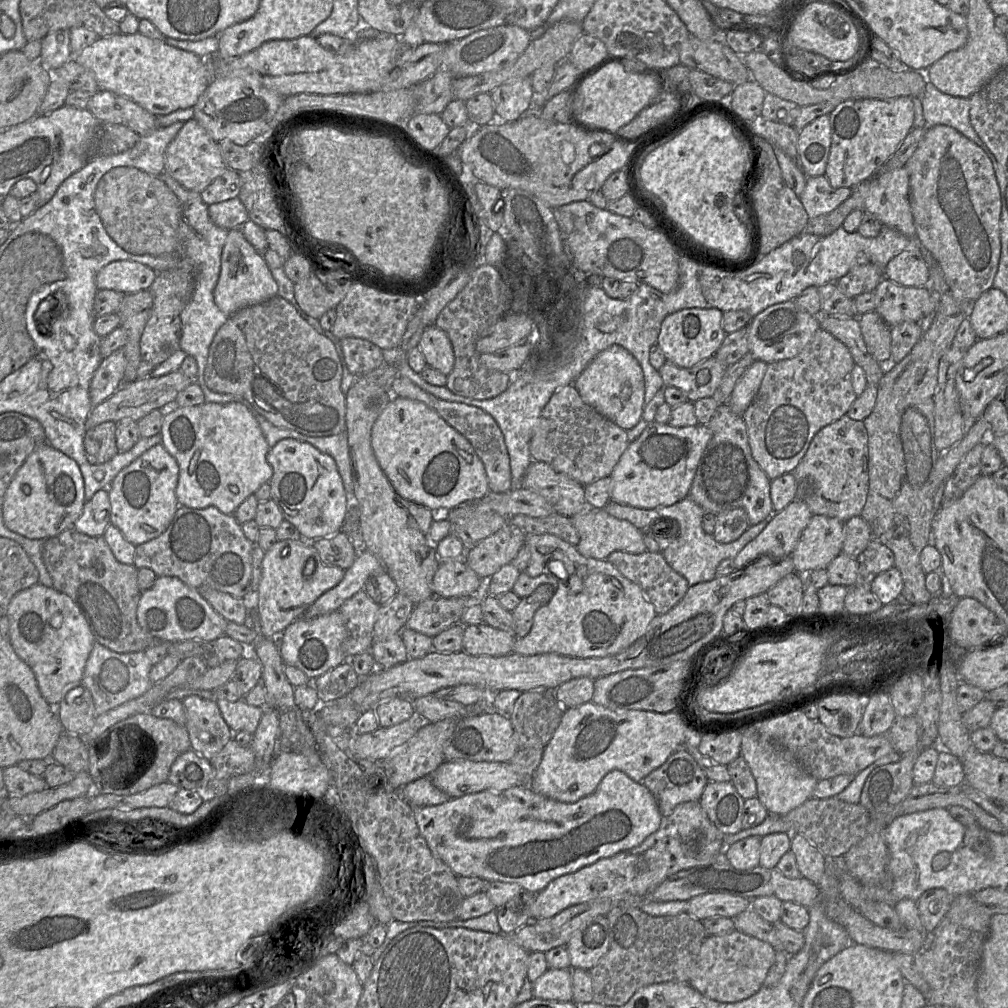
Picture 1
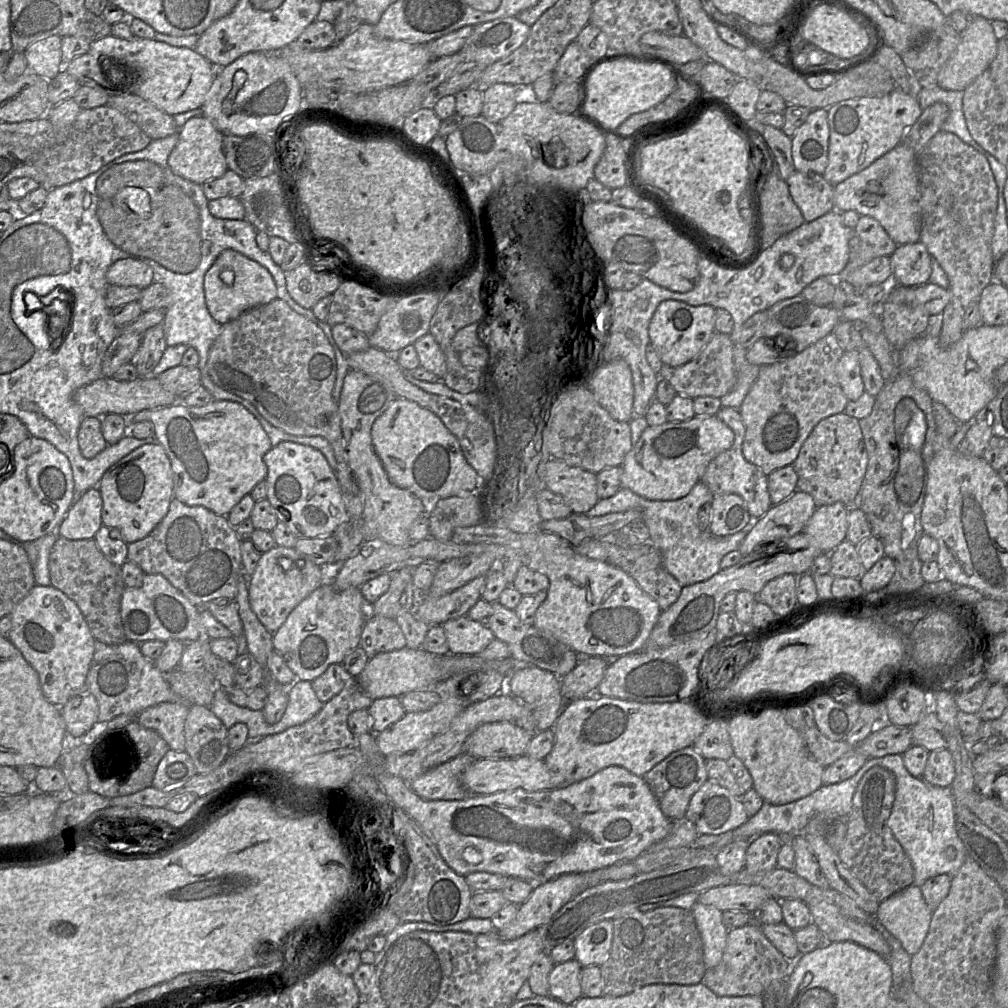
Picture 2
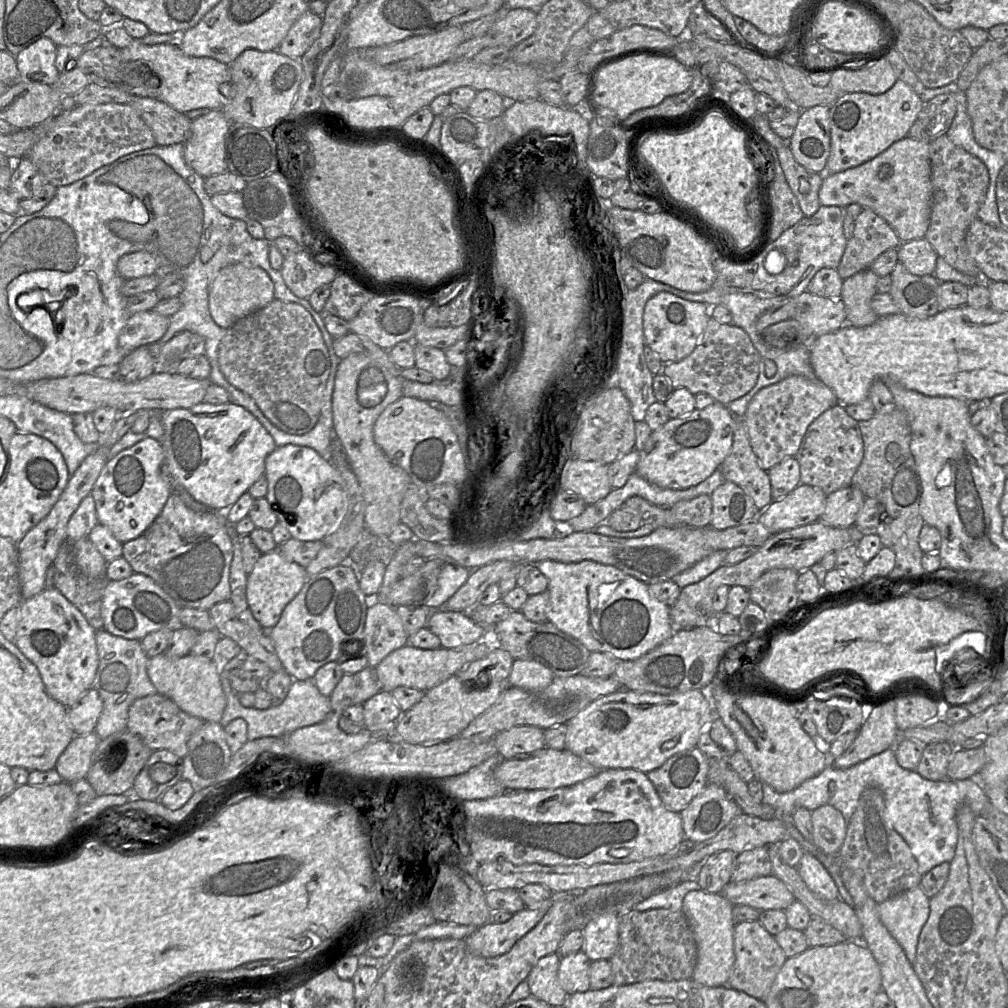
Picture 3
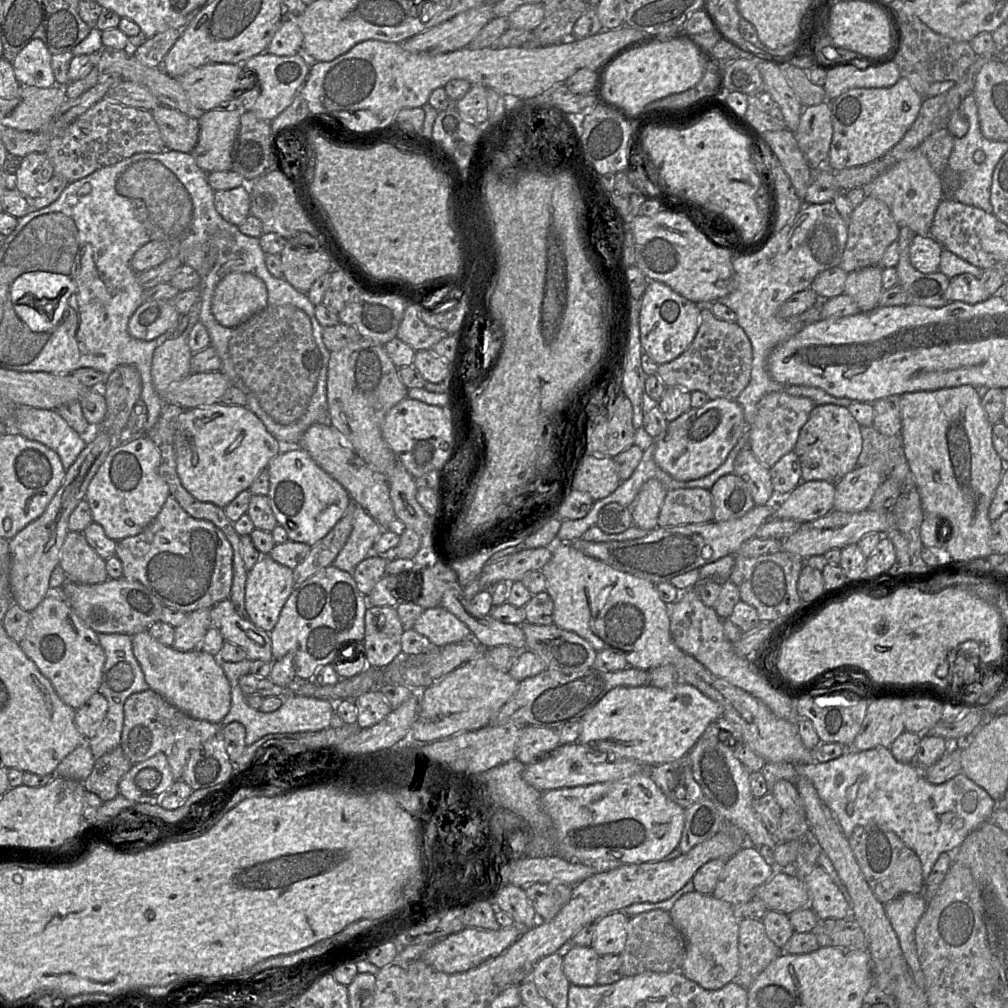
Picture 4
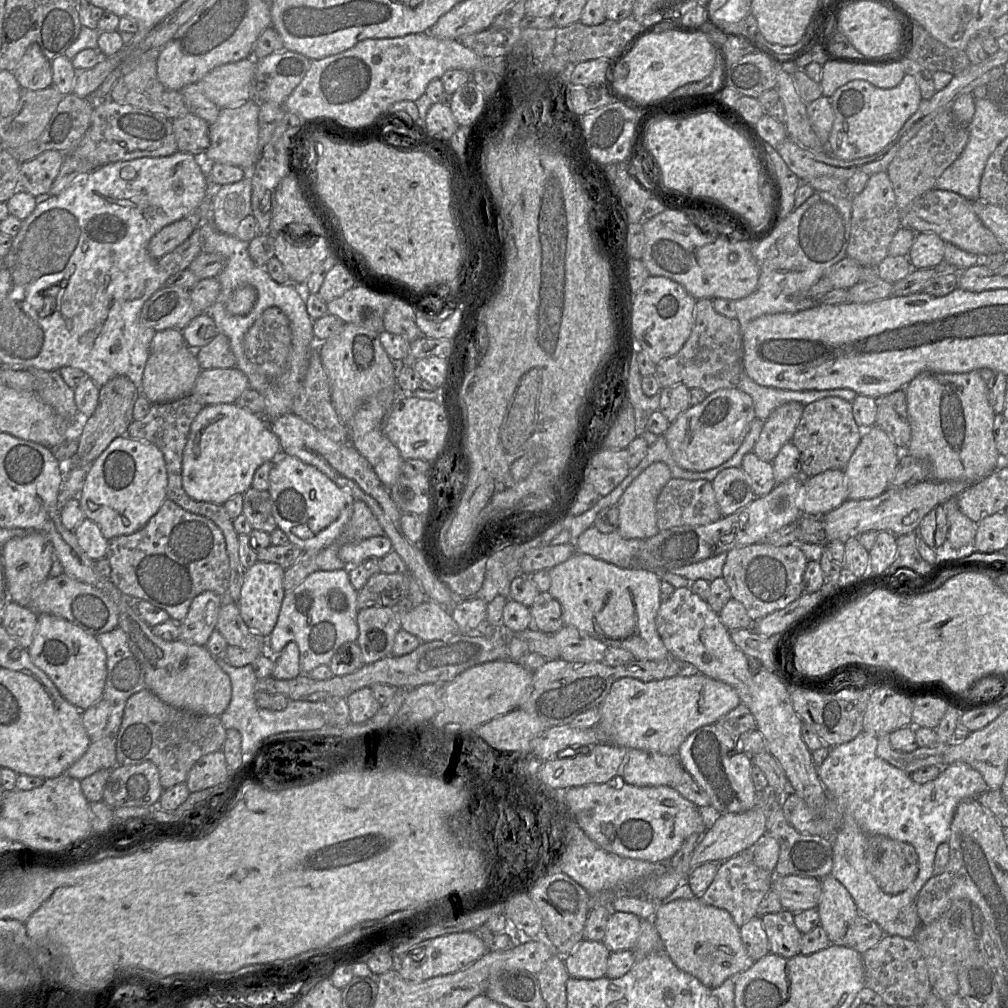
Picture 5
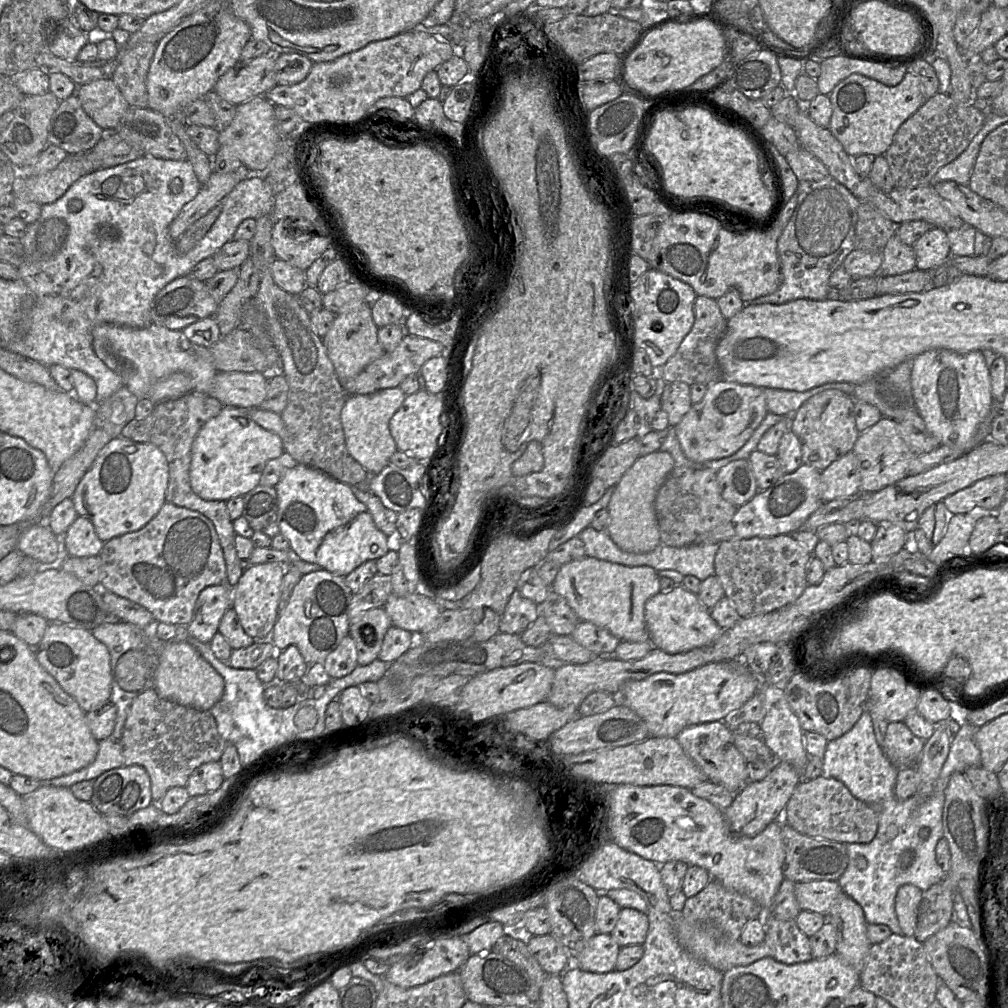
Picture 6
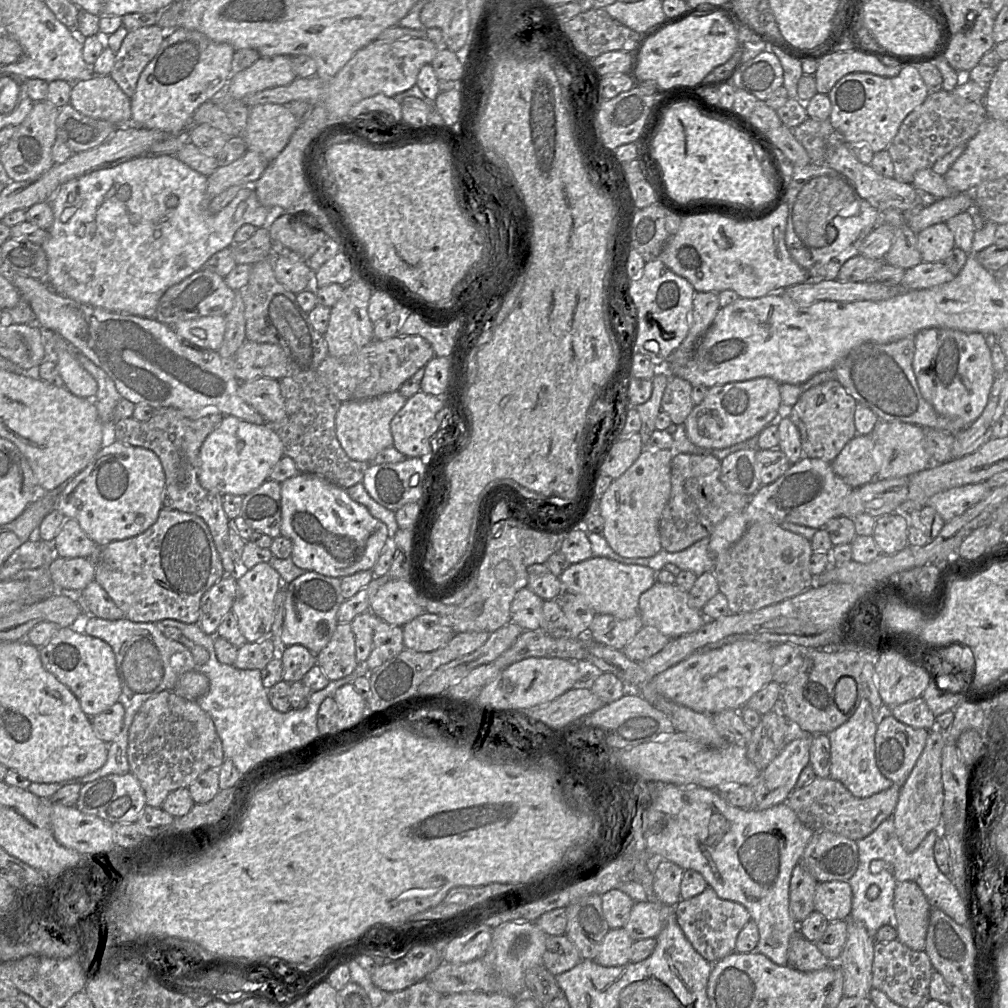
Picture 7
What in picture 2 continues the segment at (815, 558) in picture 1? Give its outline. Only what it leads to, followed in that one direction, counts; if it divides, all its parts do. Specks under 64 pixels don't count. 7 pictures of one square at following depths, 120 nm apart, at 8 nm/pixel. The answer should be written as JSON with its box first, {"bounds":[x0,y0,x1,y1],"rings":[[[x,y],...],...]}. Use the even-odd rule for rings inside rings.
{"bounds":[803,502,850,553],"rings":[[[842,502],[817,507],[803,533],[821,553],[831,553],[846,540],[850,506]]]}

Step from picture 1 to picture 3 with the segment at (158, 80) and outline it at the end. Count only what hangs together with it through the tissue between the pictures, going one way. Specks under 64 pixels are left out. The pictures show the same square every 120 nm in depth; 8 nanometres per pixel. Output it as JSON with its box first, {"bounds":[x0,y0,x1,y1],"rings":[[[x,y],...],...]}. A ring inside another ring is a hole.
{"bounds":[120,40,231,113],"rings":[[[135,40],[129,46],[120,49],[123,60],[141,61],[150,67],[151,74],[160,80],[160,99],[178,112],[187,113],[203,108],[222,110],[231,100],[224,97],[219,87],[222,83],[231,83],[229,65],[209,57],[187,56],[177,44],[162,43],[146,45]]]}

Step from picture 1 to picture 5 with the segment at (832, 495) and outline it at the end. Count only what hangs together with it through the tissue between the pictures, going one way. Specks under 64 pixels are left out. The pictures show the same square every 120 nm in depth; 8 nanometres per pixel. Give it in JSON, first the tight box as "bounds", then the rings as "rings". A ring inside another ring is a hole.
{"bounds":[792,397,866,478],"rings":[[[827,397],[804,406],[792,439],[801,455],[801,475],[810,478],[827,470],[845,471],[866,430],[861,430],[855,422],[852,403],[842,398]]]}

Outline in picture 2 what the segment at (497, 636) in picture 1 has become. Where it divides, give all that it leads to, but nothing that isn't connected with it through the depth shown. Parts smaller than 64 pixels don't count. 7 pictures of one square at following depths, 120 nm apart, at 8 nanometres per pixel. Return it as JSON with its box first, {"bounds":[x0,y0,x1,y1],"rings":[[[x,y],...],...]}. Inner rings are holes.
{"bounds":[443,616,495,655],"rings":[[[466,616],[443,623],[449,653],[453,655],[479,655],[495,636],[487,625],[473,621]]]}

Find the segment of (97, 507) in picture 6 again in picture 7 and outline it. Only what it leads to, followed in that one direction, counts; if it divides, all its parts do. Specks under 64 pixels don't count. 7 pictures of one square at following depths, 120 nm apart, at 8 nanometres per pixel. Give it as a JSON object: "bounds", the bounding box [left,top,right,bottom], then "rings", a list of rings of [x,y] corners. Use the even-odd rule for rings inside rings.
{"bounds":[56,440,165,547],"rings":[[[107,440],[85,469],[63,487],[56,510],[75,519],[99,547],[145,532],[158,519],[163,507],[165,473],[151,450]]]}

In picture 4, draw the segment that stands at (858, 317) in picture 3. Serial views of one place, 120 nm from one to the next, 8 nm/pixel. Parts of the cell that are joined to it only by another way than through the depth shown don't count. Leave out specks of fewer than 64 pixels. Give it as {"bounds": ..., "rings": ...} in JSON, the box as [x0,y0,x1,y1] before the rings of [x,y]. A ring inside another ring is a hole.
{"bounds":[844,266,883,312],"rings":[[[869,266],[848,273],[844,293],[854,299],[860,312],[869,312],[879,306],[883,290],[882,268]]]}

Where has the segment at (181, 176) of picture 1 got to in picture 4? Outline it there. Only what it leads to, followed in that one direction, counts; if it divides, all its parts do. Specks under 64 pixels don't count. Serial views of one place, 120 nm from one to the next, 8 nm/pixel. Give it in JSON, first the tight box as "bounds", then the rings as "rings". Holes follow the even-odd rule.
{"bounds":[191,108,243,173],"rings":[[[242,108],[214,109],[205,112],[198,119],[200,127],[199,138],[191,154],[202,170],[207,173],[232,170],[233,149],[243,112]]]}

